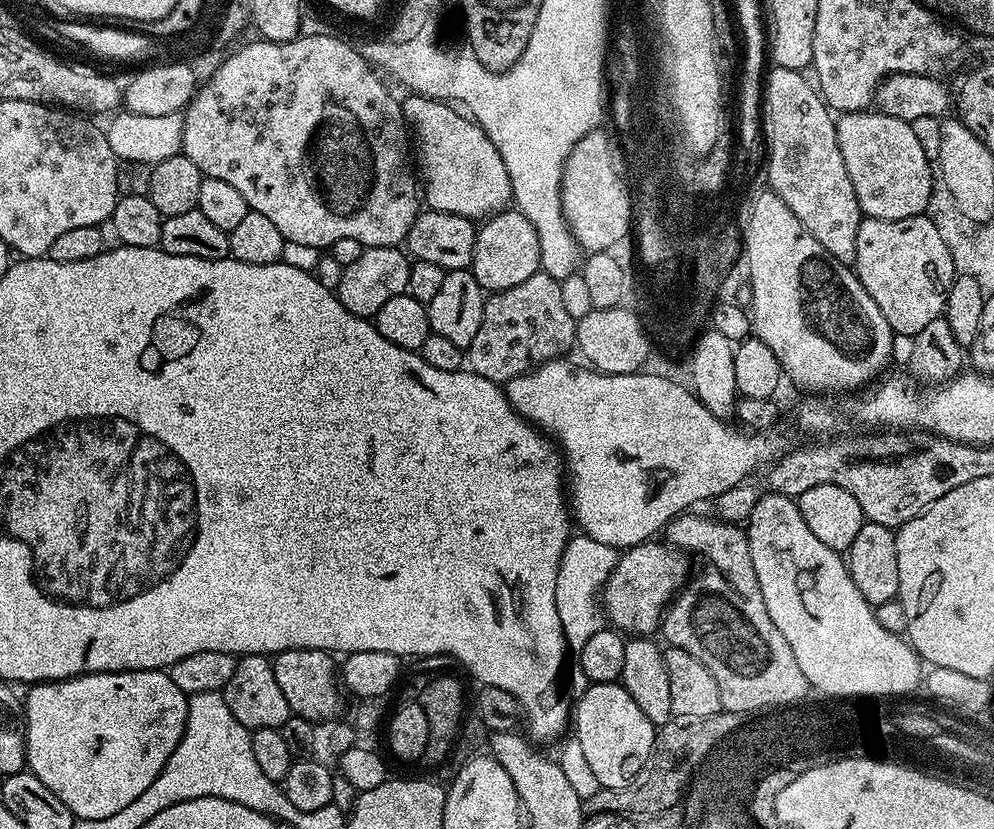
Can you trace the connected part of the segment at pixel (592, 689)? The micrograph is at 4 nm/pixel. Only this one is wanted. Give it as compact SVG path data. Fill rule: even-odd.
M619 682L589 683L577 700L580 701L574 704L574 739L582 742L582 750L601 788L625 788L632 784L638 777L640 764L648 757L648 744L652 744L652 732L657 725L642 714L634 698L630 698Z

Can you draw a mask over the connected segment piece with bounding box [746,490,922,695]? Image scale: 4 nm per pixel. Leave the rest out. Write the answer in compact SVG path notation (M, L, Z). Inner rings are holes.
M774 490L769 491L769 496L768 493L761 495L760 501L756 503L754 510L747 518L746 531L748 545L750 546L750 562L754 562L754 574L758 574L758 586L762 590L762 598L766 602L766 610L770 610L770 619L774 622L774 626L778 626L778 630L782 630L782 638L786 638L786 642L790 642L790 650L794 650L794 658L798 658L798 666L802 666L802 674L806 677L811 687L818 686L819 688L829 688L829 690L853 690L855 692L885 691L900 695L912 692L916 687L918 689L921 687L922 661L917 656L912 645L908 643L903 635L886 630L878 622L875 607L866 602L866 598L862 596L862 590L858 590L858 586L854 584L854 578L848 573L845 557L841 553L835 552L830 546L824 545L811 532L810 526L806 526L806 518L802 518L799 503L793 497L780 496Z

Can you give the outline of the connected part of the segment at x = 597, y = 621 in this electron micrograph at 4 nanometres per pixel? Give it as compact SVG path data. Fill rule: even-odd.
M583 534L573 535L562 550L558 566L558 578L554 586L554 602L558 606L558 618L564 630L567 647L579 650L590 642L593 634L605 627L606 613L602 607L602 589L610 578L620 552L606 542L594 542L594 538Z

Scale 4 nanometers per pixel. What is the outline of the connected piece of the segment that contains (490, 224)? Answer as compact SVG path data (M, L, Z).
M505 210L487 217L476 229L470 270L478 286L488 294L510 290L510 286L518 286L518 282L526 282L526 278L541 271L538 230L530 226L530 218L518 210Z

